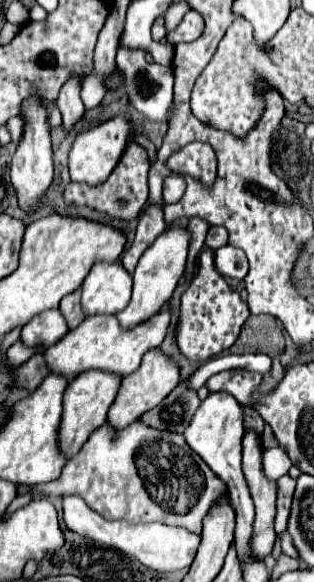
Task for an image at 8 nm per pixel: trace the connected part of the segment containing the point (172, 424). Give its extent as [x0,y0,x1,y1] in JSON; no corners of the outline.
[141,380,199,434]

